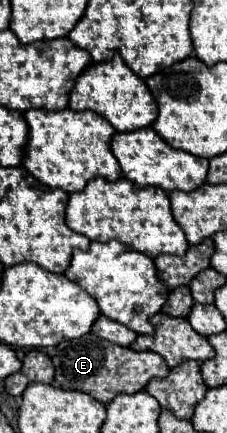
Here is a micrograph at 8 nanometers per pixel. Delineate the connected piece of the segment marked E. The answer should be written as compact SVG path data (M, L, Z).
M87 333L75 341L63 341L53 349L53 365L55 365L55 383L63 389L75 389L91 395L93 399L107 405L119 393L137 393L147 387L147 383L155 377L163 379L169 375L169 367L153 351L133 351L131 347L121 347L101 337Z

